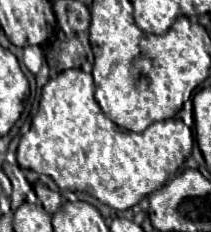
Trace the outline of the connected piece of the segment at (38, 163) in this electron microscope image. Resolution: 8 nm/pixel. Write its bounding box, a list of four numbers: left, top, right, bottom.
[17,68,193,210]

